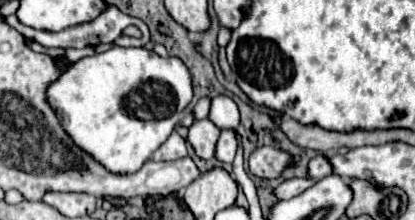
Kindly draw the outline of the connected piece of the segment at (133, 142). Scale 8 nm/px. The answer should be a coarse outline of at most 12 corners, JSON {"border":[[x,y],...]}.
{"border":[[112,47],[48,101],[108,171],[138,171],[192,101],[178,57]]}

